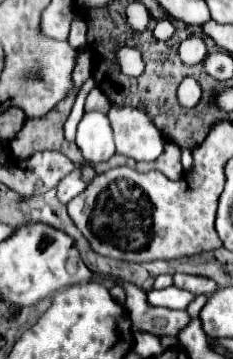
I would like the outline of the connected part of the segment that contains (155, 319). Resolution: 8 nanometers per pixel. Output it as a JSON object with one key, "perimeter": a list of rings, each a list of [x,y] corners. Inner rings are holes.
{"perimeter":[[[117,280],[116,284],[125,291],[124,307],[131,319],[133,331],[149,331],[153,335],[177,335],[177,331],[189,323],[187,311],[167,309],[167,307],[153,307],[147,301],[145,291],[135,287],[132,283]]]}

